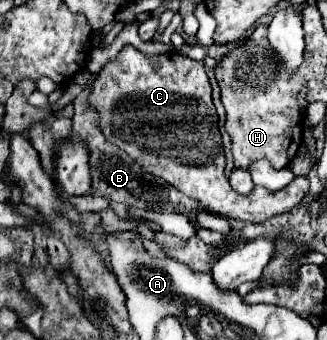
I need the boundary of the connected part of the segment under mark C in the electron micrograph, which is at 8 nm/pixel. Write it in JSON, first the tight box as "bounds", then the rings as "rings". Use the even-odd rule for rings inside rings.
{"bounds":[87,46,309,222],"rings":[[[125,46],[117,54],[117,58],[103,66],[103,70],[95,76],[87,102],[99,114],[97,126],[109,142],[127,152],[145,172],[163,178],[179,192],[187,194],[189,198],[195,198],[205,210],[211,210],[215,214],[243,222],[265,222],[271,216],[293,210],[309,190],[307,178],[295,178],[289,186],[285,186],[285,190],[277,192],[259,186],[251,190],[249,196],[237,194],[229,186],[229,180],[223,172],[223,144],[217,126],[217,112],[211,102],[211,84],[205,74],[203,62],[189,60],[177,52],[163,56],[145,56],[133,46]]]}

